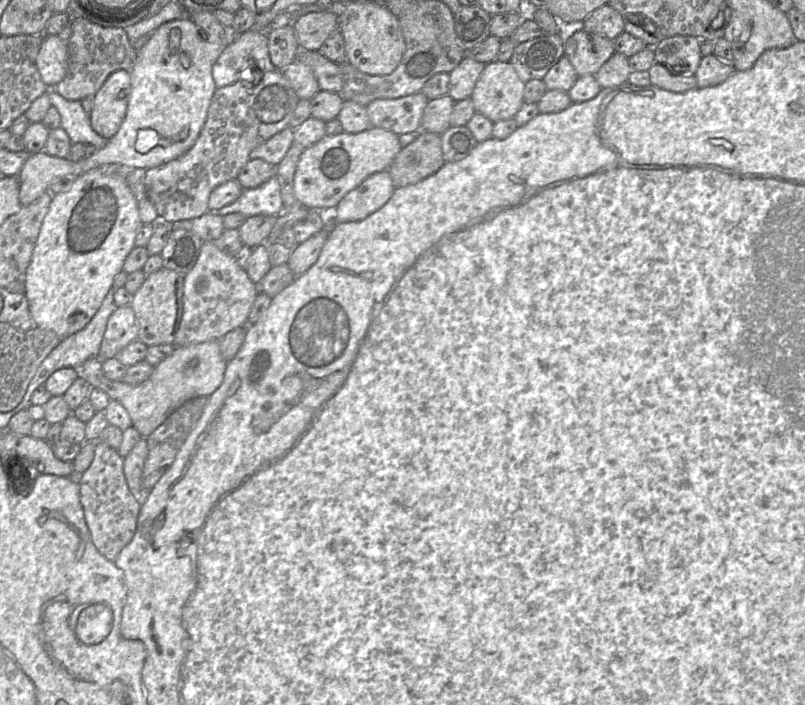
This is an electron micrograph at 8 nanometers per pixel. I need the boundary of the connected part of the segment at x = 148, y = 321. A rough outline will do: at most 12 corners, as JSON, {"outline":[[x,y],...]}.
{"outline":[[146,276],[131,307],[147,347],[172,344],[183,314],[184,276]]}

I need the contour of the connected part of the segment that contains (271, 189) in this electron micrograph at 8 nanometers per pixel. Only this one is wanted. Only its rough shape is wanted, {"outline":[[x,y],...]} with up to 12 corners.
{"outline":[[275,174],[212,212],[278,216],[283,210]]}

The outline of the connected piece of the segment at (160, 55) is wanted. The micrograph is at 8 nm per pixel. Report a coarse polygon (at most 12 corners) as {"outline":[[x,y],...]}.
{"outline":[[160,25],[129,71],[117,133],[79,161],[32,154],[20,203],[117,164],[147,170],[197,140],[212,67],[240,34]]}

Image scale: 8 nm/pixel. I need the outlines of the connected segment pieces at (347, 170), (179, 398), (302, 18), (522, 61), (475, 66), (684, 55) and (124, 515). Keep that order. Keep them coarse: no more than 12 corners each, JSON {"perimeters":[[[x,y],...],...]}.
{"perimeters":[[[380,127],[325,135],[305,148],[297,204],[333,214],[387,170],[399,135]],[[218,340],[175,347],[137,385],[79,376],[127,410],[144,438],[174,410],[222,384]],[[330,11],[291,19],[301,50],[318,51],[338,29]],[[565,34],[516,45],[509,62],[522,82],[544,78],[564,55]],[[464,57],[449,73],[448,94],[470,98],[486,64]],[[695,36],[663,38],[655,62],[695,74],[702,58]],[[101,440],[76,477],[92,542],[114,561],[134,536],[142,497]]]}

